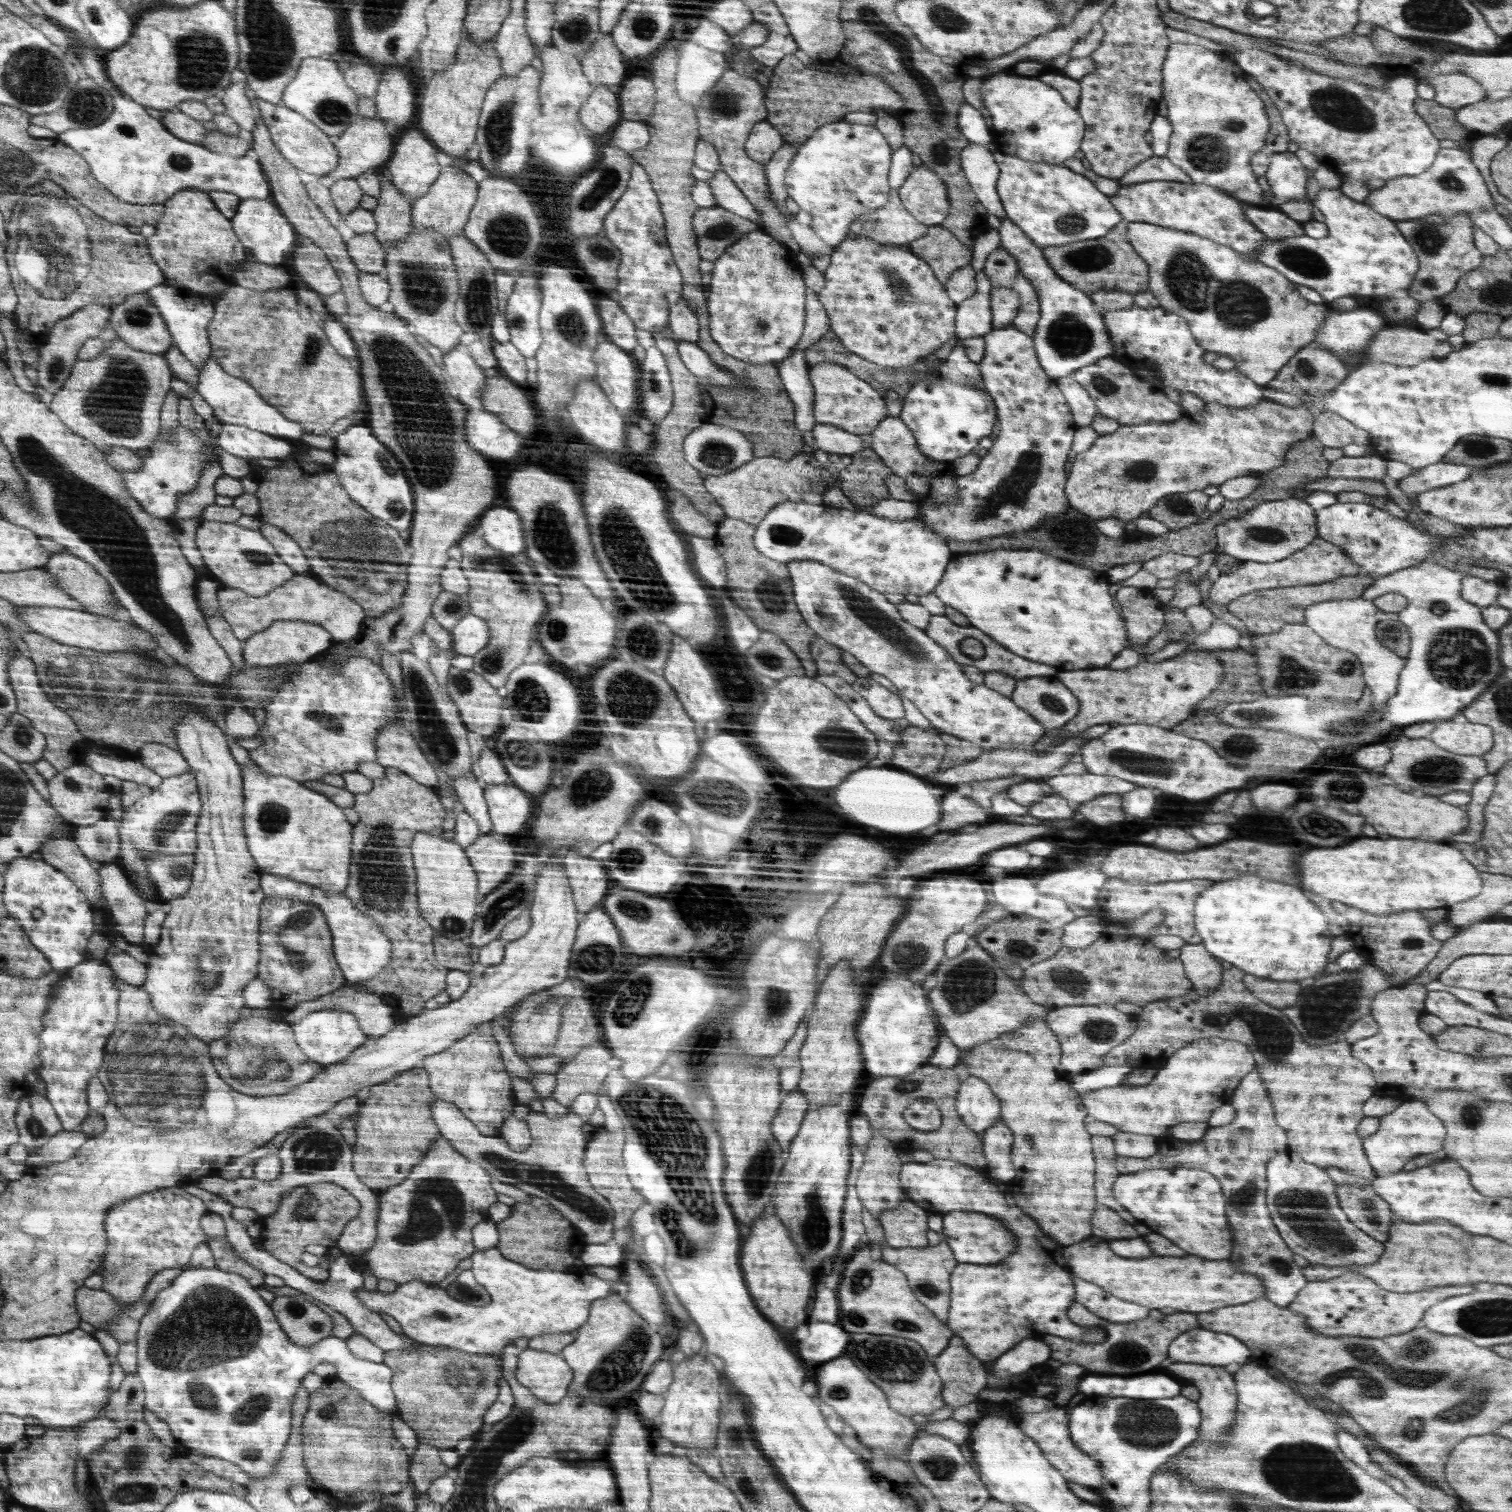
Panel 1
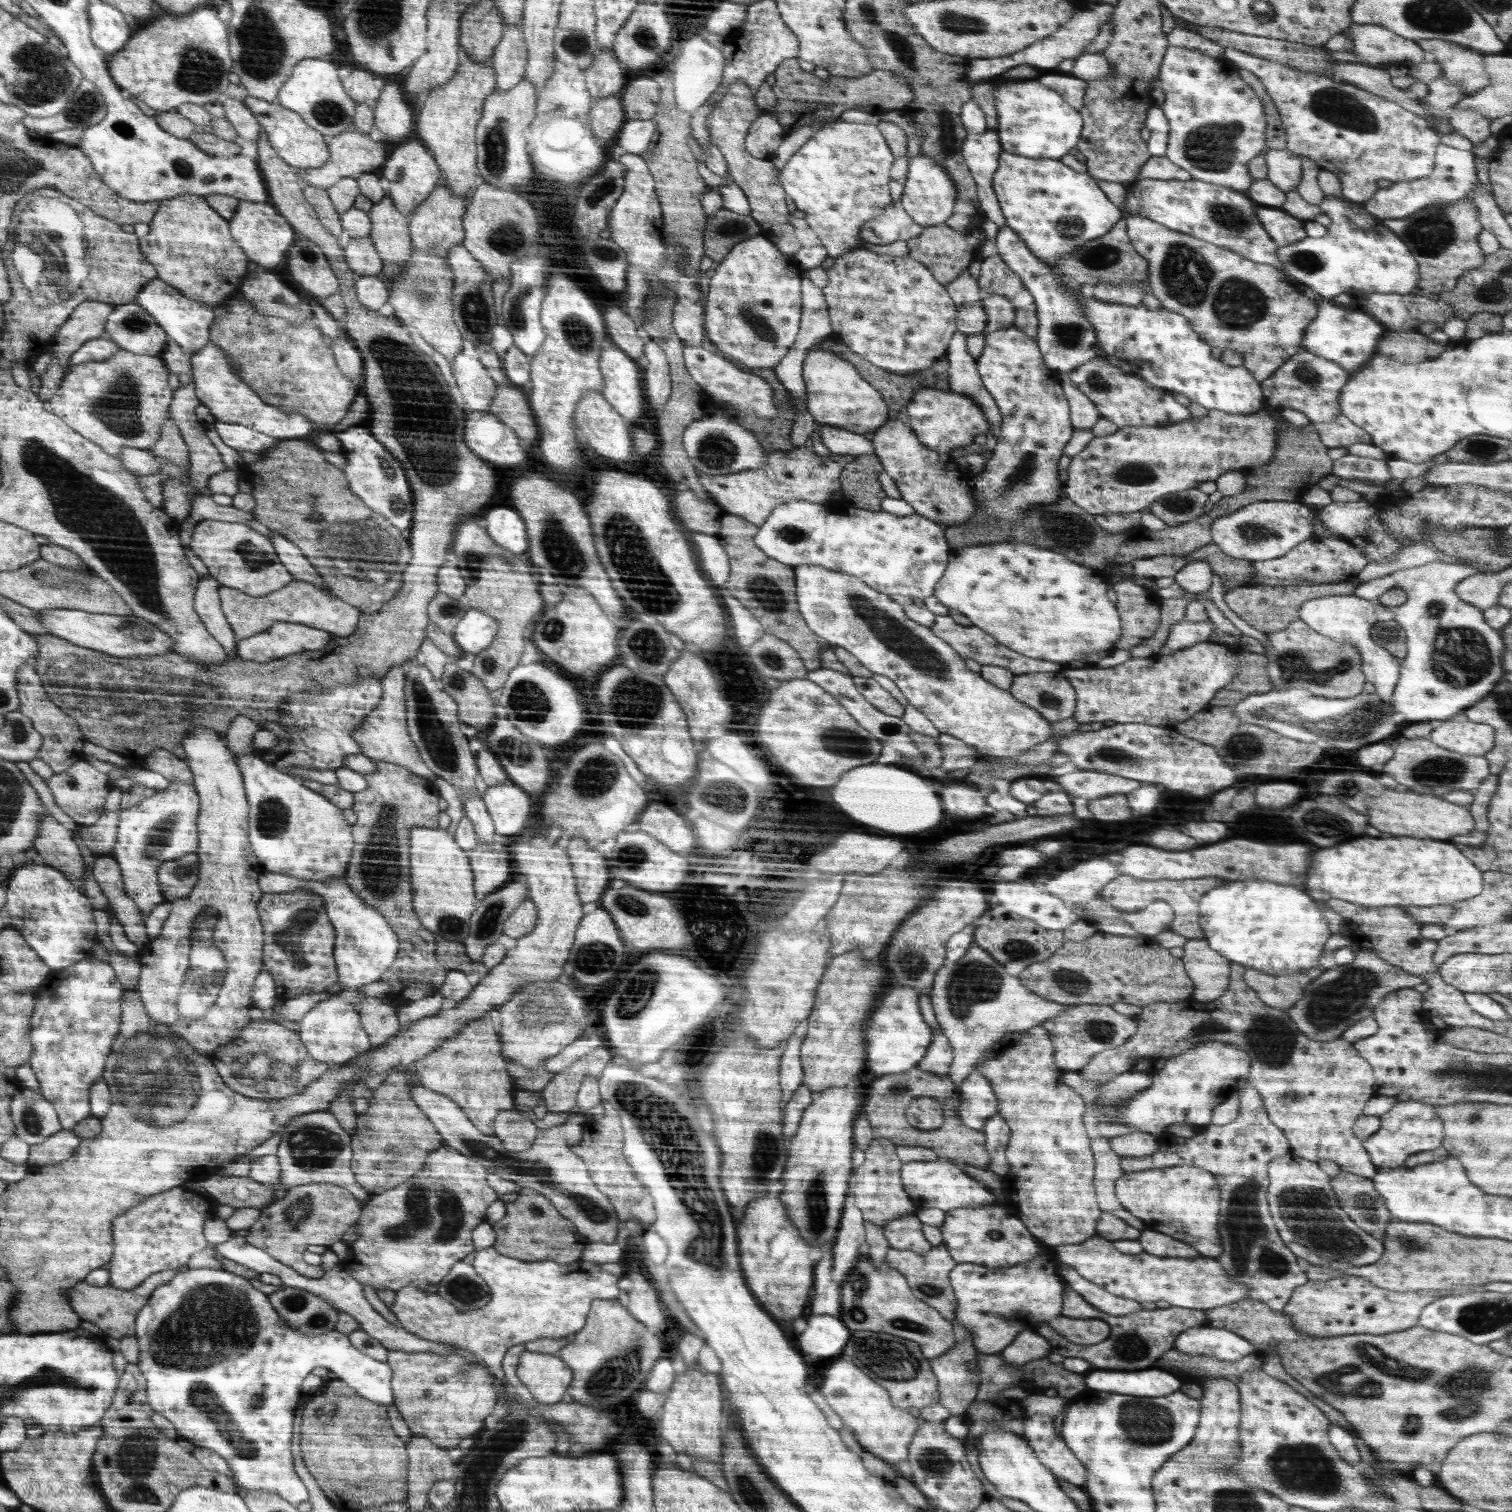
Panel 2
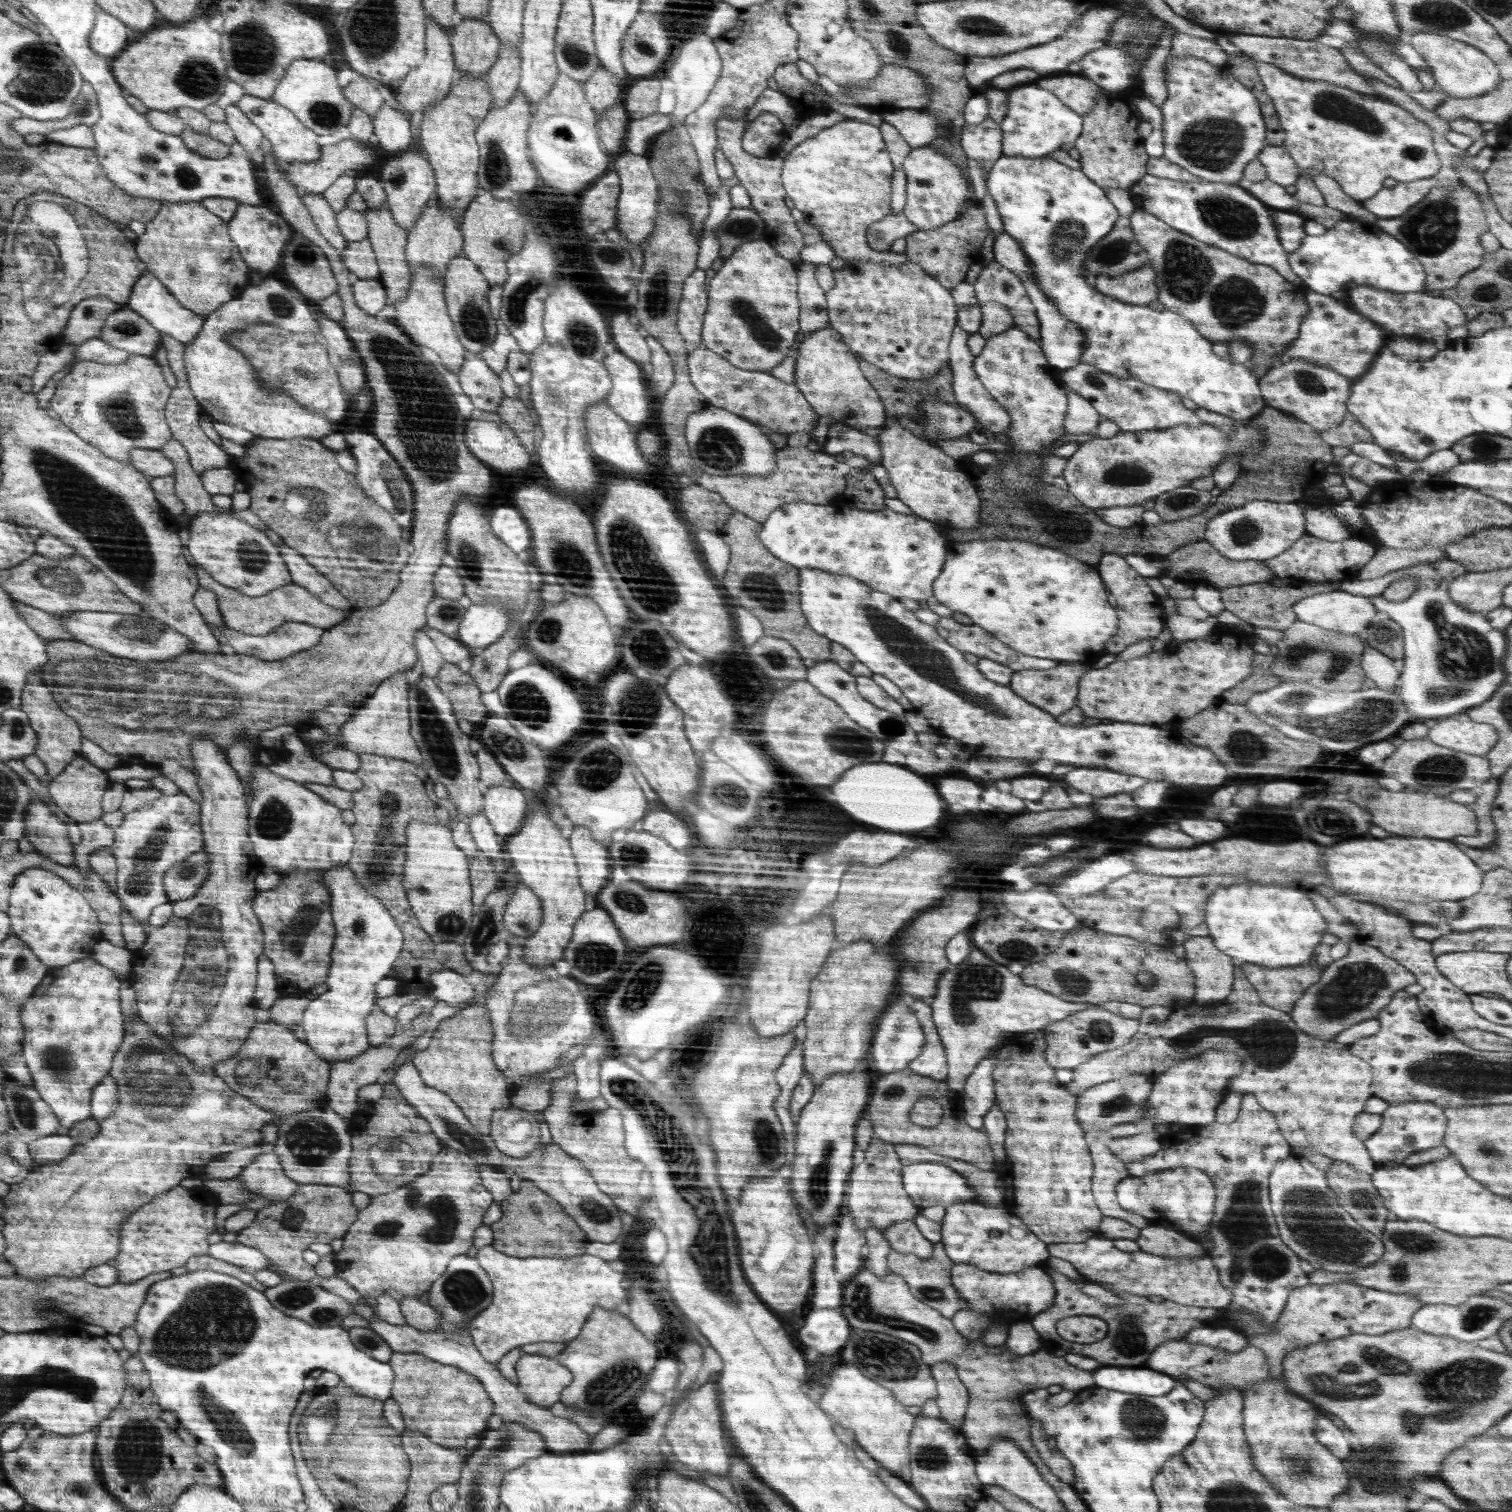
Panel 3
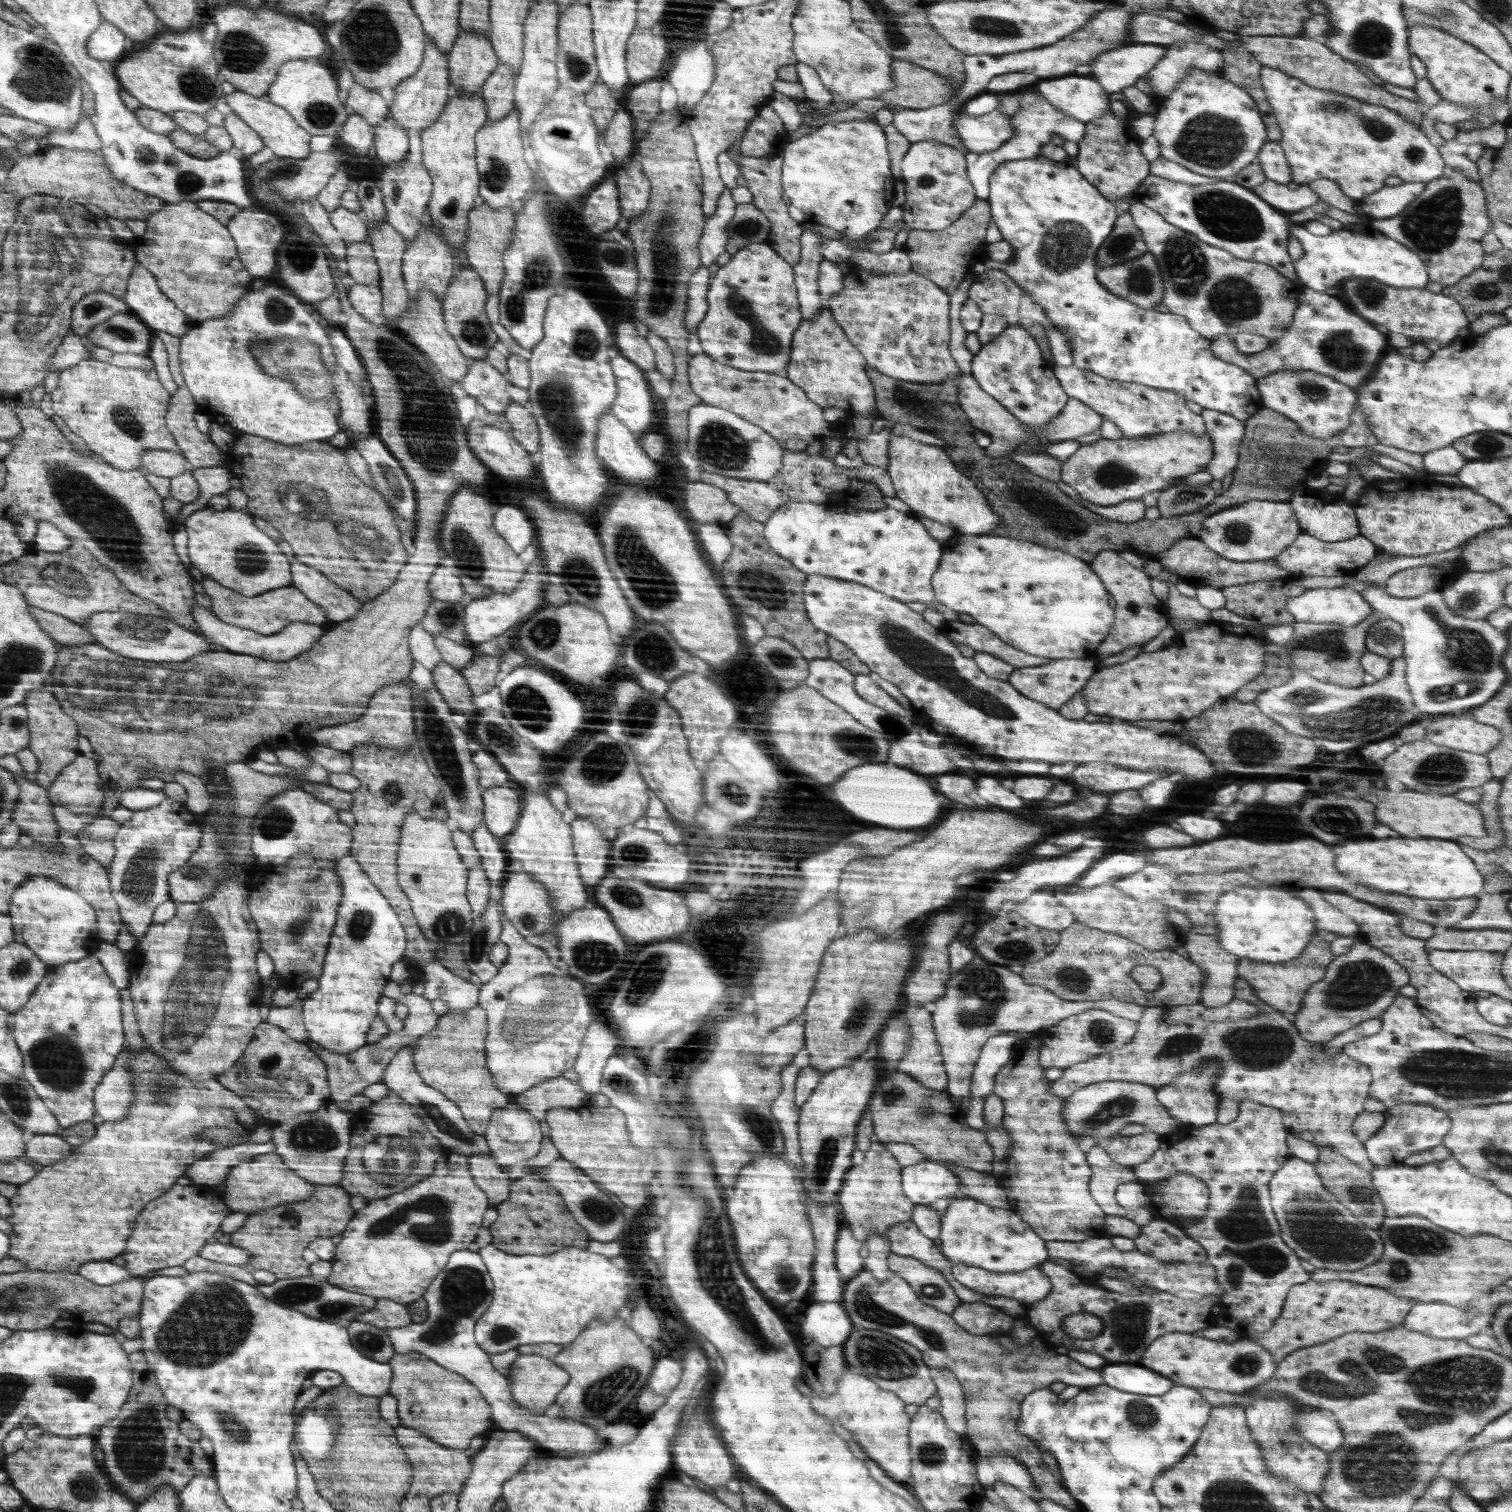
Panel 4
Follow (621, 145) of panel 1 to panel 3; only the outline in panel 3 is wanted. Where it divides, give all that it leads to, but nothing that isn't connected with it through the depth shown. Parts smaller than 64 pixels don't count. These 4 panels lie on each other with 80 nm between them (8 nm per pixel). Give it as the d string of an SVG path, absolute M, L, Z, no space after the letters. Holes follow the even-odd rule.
M654 113L652 116L631 120L628 127L628 140L625 142L624 150L637 155L644 155L650 147L648 142L652 142L652 138L671 126L672 120L660 114Z

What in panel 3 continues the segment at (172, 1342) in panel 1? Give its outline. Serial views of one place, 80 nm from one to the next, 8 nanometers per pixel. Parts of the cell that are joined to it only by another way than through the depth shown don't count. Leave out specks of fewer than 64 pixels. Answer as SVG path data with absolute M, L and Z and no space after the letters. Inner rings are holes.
M201 1269L195 1272L188 1272L184 1276L176 1276L166 1278L162 1282L156 1282L151 1286L147 1301L144 1302L142 1309L134 1324L135 1331L141 1336L138 1356L144 1365L144 1370L148 1374L151 1382L151 1389L156 1395L159 1405L163 1410L169 1410L178 1416L178 1422L186 1427L198 1438L198 1442L211 1446L217 1456L215 1464L219 1468L223 1478L223 1486L221 1487L232 1498L238 1498L242 1505L248 1504L265 1504L266 1506L285 1506L286 1508L294 1508L296 1502L302 1502L305 1497L299 1478L294 1474L294 1458L290 1452L289 1441L289 1420L298 1404L298 1398L302 1394L302 1384L308 1376L308 1372L322 1368L322 1371L333 1372L338 1375L341 1382L356 1391L356 1394L386 1401L391 1397L392 1388L395 1381L394 1368L391 1363L380 1362L379 1359L372 1358L365 1351L361 1351L352 1341L350 1332L339 1326L314 1327L311 1323L307 1323L304 1319L292 1316L286 1316L284 1312L276 1310L272 1306L267 1296L259 1290L252 1288L238 1278L233 1278L226 1274L213 1272L211 1269Z

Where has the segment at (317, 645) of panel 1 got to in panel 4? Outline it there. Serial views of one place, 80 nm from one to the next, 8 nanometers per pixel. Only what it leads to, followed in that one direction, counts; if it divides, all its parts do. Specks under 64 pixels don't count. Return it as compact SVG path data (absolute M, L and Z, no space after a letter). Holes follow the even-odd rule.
M196 605L191 608L192 618L195 618L195 627L205 636L212 644L220 649L230 652L249 654L258 658L270 659L272 661L287 661L291 658L298 657L299 654L307 653L319 642L319 638L327 630L320 625L310 623L293 622L280 632L263 635L244 627L234 626L232 623L224 622L216 616L210 609L204 606Z

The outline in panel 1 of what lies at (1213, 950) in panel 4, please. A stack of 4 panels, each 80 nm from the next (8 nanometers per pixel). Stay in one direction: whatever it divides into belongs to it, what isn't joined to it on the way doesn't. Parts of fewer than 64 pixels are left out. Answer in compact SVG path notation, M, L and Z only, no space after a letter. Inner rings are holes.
M1186 943L1180 949L1179 959L1188 977L1192 981L1193 990L1200 996L1212 994L1222 982L1222 961L1209 953L1205 946L1200 944Z

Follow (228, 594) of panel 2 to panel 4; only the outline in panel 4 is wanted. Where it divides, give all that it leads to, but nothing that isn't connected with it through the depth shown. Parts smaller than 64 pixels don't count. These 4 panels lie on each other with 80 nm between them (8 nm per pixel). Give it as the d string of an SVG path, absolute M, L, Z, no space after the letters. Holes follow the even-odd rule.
M203 576L200 582L204 592L210 597L211 610L224 622L232 623L234 626L244 627L263 635L271 635L284 630L293 622L310 623L327 626L327 616L324 609L315 602L308 600L296 587L288 586L263 592L262 594L247 597L242 596L235 590L230 590L215 580Z

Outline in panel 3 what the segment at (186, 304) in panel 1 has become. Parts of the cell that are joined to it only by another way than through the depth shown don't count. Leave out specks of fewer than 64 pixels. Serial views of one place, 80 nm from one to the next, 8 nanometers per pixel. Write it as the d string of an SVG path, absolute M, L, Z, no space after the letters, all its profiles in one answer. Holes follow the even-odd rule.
M149 271L144 273L142 278L139 278L139 282L131 294L131 300L127 302L126 306L132 308L132 311L139 312L156 330L162 331L162 334L167 334L183 345L192 344L209 320L208 316L200 315L184 307L180 300L167 290L167 286L162 280L156 279L156 276Z

